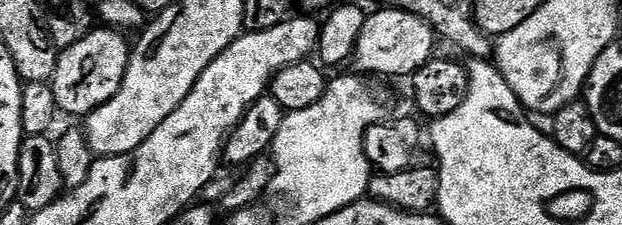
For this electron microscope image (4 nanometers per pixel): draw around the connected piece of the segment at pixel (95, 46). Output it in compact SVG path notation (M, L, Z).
M91 29L78 42L59 53L52 85L56 104L63 115L91 114L96 108L112 100L112 96L116 96L122 86L130 63L131 43L126 43L127 35L121 30L101 29Z

